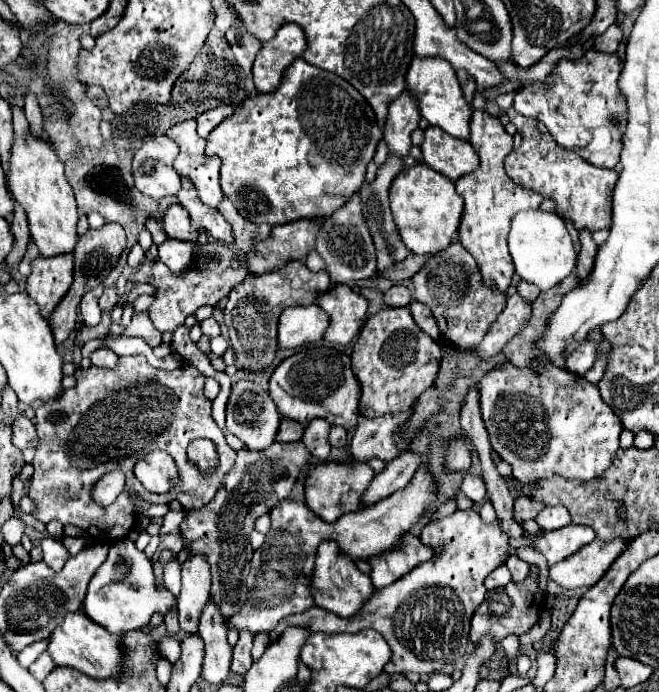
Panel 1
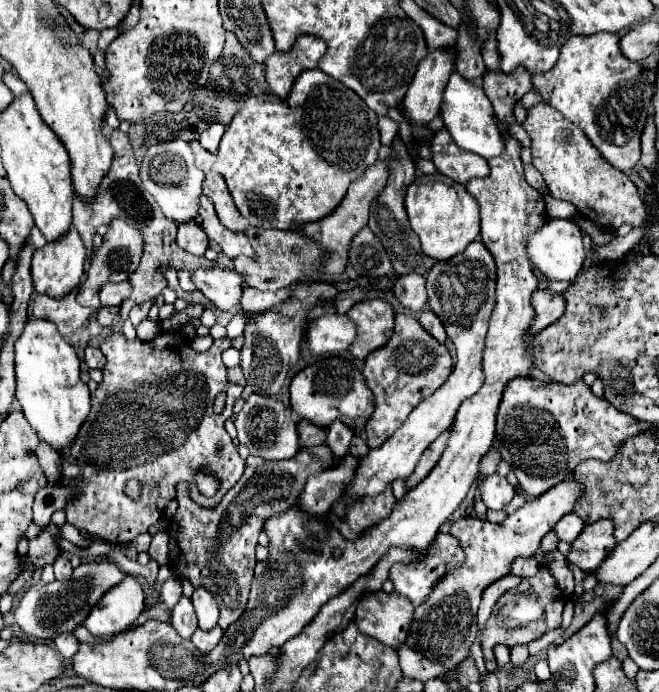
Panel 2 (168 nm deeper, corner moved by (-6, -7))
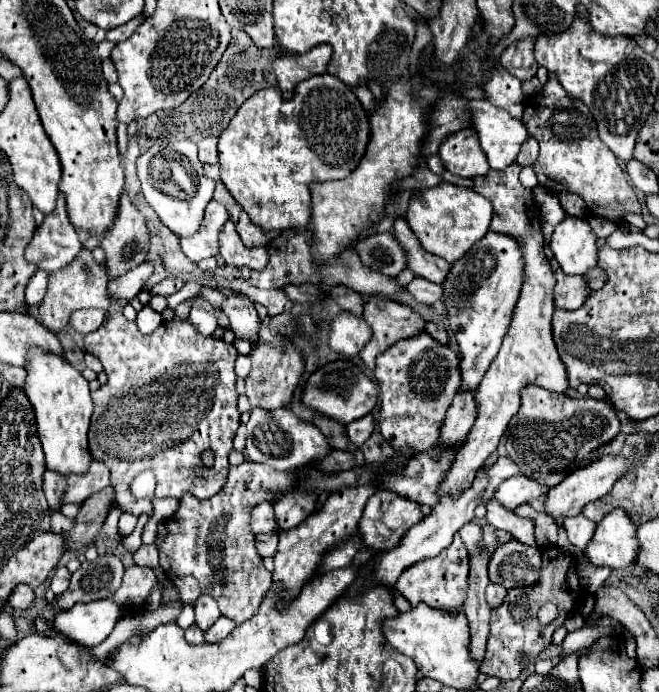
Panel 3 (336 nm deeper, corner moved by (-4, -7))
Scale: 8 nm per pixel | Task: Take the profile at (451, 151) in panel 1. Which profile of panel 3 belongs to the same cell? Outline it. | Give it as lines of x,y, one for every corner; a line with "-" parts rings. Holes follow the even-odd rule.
466,127
454,135
450,135
442,147
440,147
440,157
444,167
460,177
480,177
490,171
486,155
480,147
478,133
472,127

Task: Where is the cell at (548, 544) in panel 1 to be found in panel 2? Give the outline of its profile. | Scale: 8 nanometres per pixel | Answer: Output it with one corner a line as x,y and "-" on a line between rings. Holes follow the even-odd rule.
602,519
602,521
590,523
570,543
568,563
572,567
582,569
584,573
592,573
604,561
604,557
612,551
614,545
616,541
612,535
612,521

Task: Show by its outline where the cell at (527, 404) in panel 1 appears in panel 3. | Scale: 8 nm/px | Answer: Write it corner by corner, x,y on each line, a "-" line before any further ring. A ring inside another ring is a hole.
526,387
522,391
522,407
506,431
506,451
518,463
520,473
554,487
574,469
588,463
590,455
610,443
618,431
620,421
608,401
570,399
540,387

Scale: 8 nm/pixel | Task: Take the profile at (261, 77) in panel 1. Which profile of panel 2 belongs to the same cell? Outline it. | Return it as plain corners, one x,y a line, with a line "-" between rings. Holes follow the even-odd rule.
300,35
294,47
286,53
276,51
272,57
266,59
266,83
270,91
280,99
288,97
294,79
306,71
314,69
318,59
324,55
326,43
312,35

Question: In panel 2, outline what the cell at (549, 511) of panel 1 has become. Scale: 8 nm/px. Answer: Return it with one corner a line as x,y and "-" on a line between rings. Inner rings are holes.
574,513
564,515
564,517
554,525
554,533
558,535
558,539
560,539
560,541
568,541
568,543
572,543
572,539
576,539
582,529
584,529
584,521
582,521
578,515
574,515

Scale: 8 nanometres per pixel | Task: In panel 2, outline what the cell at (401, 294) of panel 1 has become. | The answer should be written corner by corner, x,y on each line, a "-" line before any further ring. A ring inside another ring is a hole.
404,275
394,283
394,295
410,311
420,311
426,303
426,289
422,275

